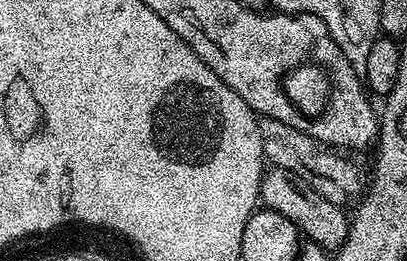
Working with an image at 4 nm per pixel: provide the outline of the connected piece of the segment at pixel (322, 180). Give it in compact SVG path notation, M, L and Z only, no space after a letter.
M260 117L259 131L264 159L272 167L280 166L285 172L293 172L293 176L301 176L317 196L325 196L325 200L346 207L350 198L358 199L364 193L363 170L357 163L350 162L346 153L309 137L303 130L281 124L281 120Z

